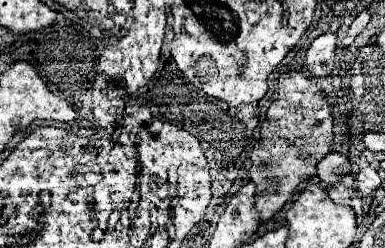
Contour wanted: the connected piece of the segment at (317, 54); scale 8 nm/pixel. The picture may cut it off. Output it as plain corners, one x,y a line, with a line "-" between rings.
327,32
313,40
307,50
307,70
313,76
327,76
335,68
335,52
337,52
337,34

